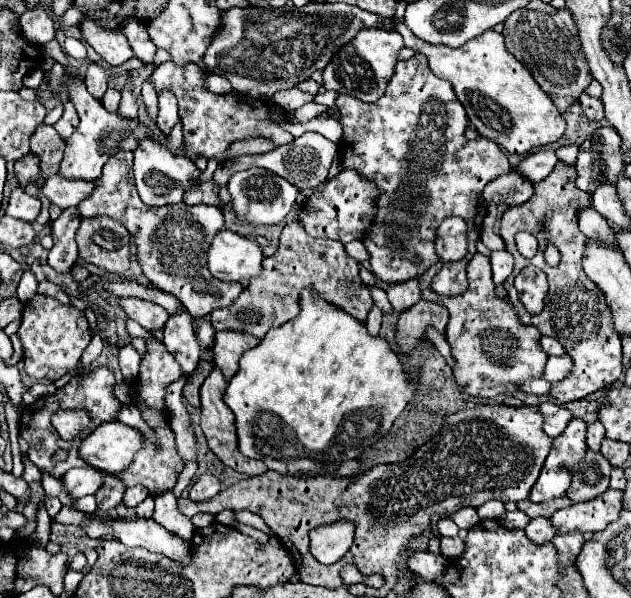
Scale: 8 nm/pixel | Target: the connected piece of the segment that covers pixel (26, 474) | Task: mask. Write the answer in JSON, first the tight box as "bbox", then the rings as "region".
{"bbox":[21,453,41,485],"region":[[[21,453],[21,461],[23,461],[23,479],[33,485],[33,483],[41,483],[41,471],[39,467],[35,467],[29,459],[27,459],[27,453]]]}

